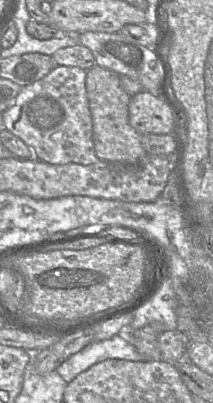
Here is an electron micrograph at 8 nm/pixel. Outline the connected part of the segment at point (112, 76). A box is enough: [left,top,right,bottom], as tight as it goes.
[85,64,147,164]

